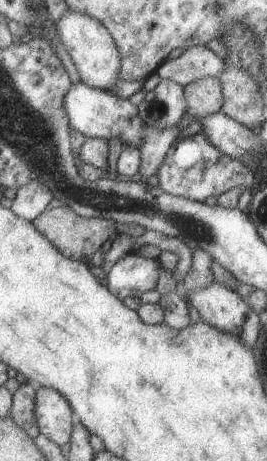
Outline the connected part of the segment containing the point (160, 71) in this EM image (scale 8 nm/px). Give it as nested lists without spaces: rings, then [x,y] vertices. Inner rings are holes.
[[[206,46],[185,49],[175,59],[164,60],[155,71],[161,80],[172,80],[184,87],[203,77],[217,78],[224,71],[225,61]]]

